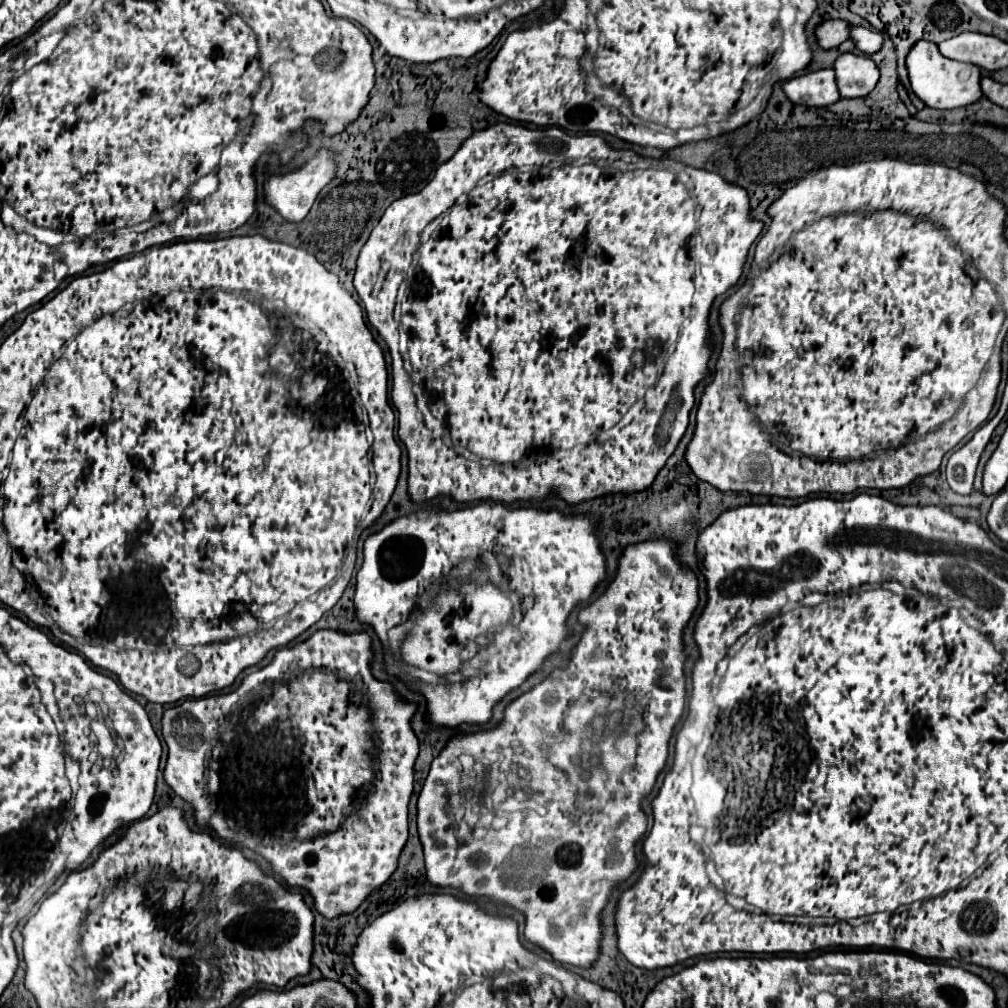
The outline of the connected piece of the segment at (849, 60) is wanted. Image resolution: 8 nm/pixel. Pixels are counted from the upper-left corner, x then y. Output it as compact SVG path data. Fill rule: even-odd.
M842 54L834 64L834 72L842 98L864 98L880 80L880 70L868 56Z

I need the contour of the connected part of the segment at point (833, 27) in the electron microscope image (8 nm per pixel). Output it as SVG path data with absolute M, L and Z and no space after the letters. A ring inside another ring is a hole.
M826 20L818 26L816 38L824 50L838 48L844 40L850 38L850 24L846 20Z

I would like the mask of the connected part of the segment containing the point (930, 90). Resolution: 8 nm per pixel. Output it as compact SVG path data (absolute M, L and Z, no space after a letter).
M926 40L916 42L916 46L908 54L906 64L908 64L914 94L930 108L954 110L954 108L970 106L984 98L982 88L980 88L980 80L982 80L980 68L976 68L974 64L946 60L944 56L940 56L938 46L932 42L926 42Z

